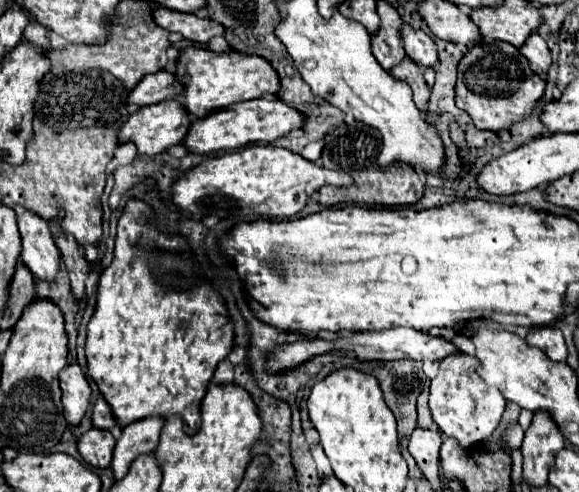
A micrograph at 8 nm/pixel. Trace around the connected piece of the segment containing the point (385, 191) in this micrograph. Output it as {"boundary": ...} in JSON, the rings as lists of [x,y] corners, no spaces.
{"boundary":[[[360,121],[348,125],[342,123],[332,133],[326,133],[324,137],[324,149],[322,149],[322,167],[344,171],[350,177],[354,177],[354,185],[350,187],[322,187],[318,191],[318,203],[322,207],[334,207],[334,205],[412,205],[424,195],[424,183],[418,179],[416,171],[408,165],[388,165],[378,167],[376,157],[382,149],[382,137],[376,129],[370,129],[370,125],[364,125]]]}

